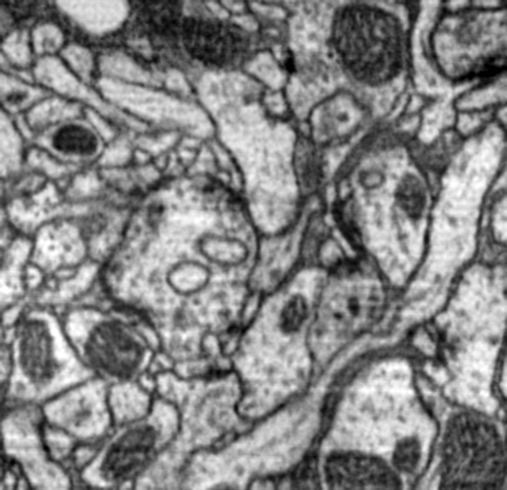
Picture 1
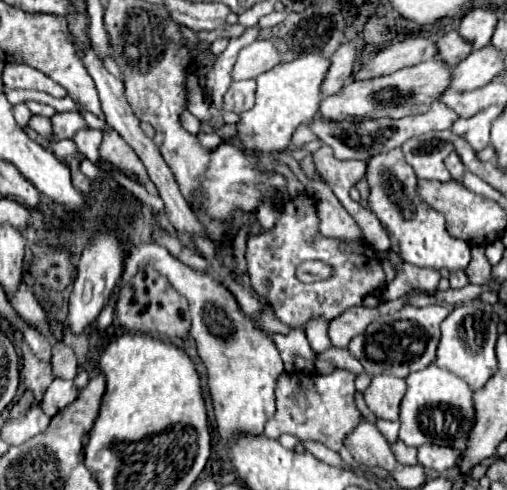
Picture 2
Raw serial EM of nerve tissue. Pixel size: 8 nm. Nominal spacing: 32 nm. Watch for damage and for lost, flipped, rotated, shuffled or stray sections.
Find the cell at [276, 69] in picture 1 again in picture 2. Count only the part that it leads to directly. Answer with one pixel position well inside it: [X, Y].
[257, 57]

